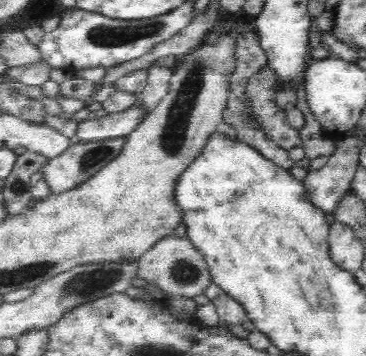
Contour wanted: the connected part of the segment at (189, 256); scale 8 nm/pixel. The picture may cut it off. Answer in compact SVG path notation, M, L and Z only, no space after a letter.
M169 235L166 239L160 239L148 252L138 259L138 271L136 277L144 279L146 283L155 285L164 291L167 299L171 297L188 297L193 299L202 295L211 283L211 275L206 267L204 258L194 245L187 239Z

